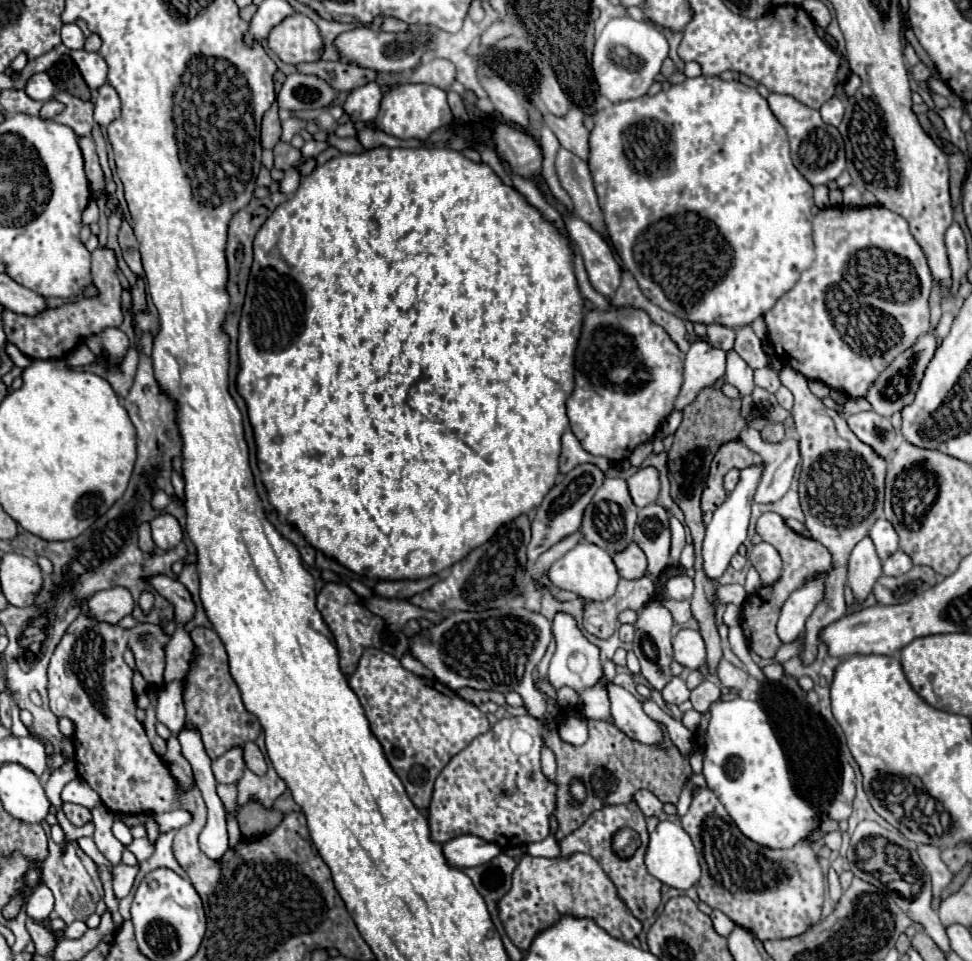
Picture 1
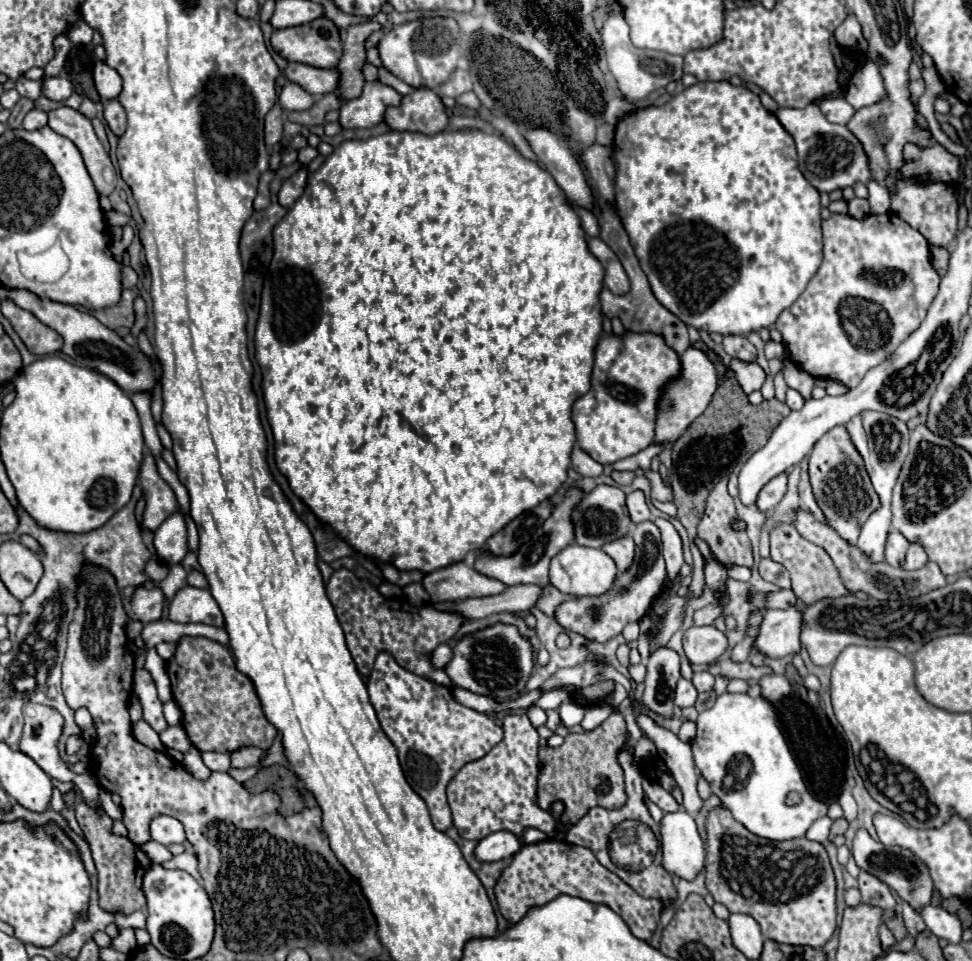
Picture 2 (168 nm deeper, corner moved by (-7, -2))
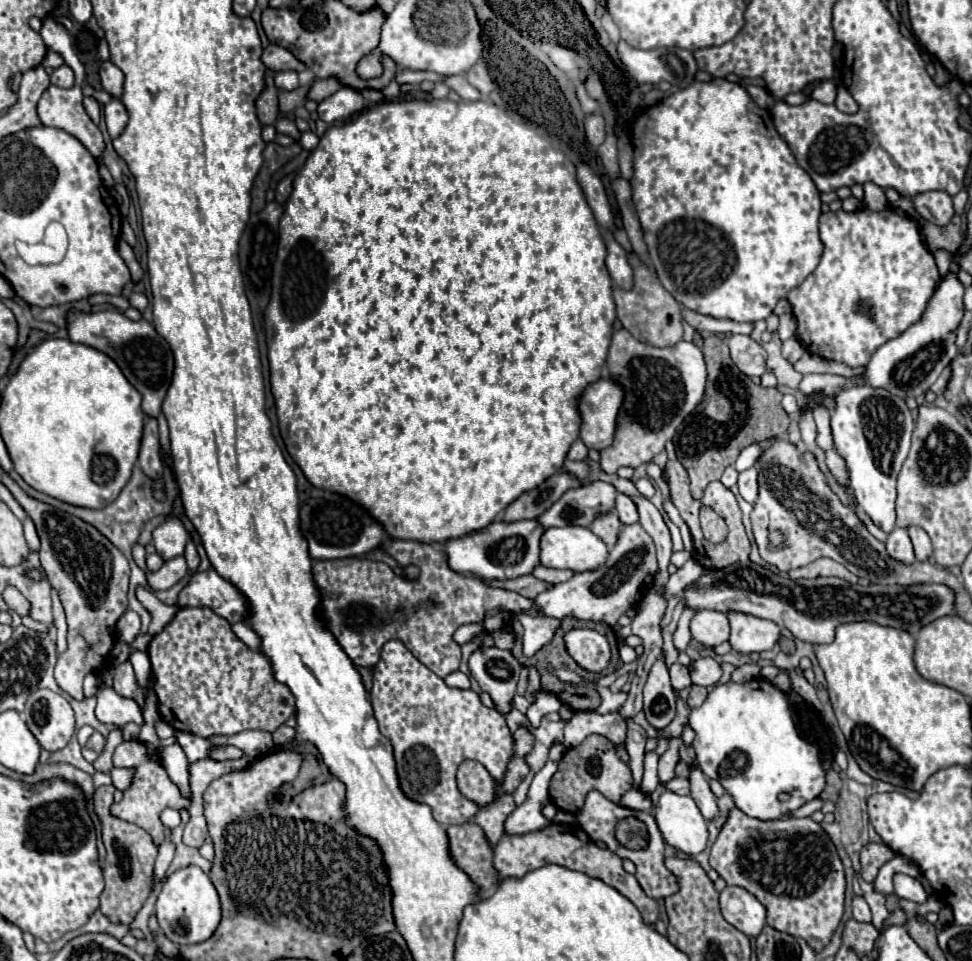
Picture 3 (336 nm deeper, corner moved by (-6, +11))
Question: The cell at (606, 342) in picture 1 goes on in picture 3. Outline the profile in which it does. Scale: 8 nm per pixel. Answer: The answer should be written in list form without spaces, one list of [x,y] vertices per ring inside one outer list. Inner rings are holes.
[[[613,379],[591,383],[581,397],[581,441],[589,449],[609,447],[615,435],[617,411],[623,401],[623,389]]]

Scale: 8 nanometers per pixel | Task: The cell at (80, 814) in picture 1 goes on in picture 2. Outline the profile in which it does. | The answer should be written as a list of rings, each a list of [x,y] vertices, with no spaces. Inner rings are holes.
[[[78,802],[76,808],[76,820],[90,844],[92,850],[92,858],[98,870],[98,894],[100,894],[100,906],[108,912],[114,910],[122,910],[126,914],[140,910],[146,906],[146,898],[142,894],[142,876],[146,874],[150,860],[148,856],[140,850],[140,846],[134,846],[128,838],[124,836],[114,836],[110,832],[112,828],[112,820],[102,812],[100,816],[88,808],[84,802]]]

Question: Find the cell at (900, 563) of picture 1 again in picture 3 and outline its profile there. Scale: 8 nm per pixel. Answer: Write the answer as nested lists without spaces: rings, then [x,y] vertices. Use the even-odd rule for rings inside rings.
[[[915,525],[907,527],[907,531],[909,531],[909,537],[913,541],[917,561],[929,561],[933,555],[933,547],[931,547],[931,539],[929,539],[927,531],[921,527],[915,527]]]

